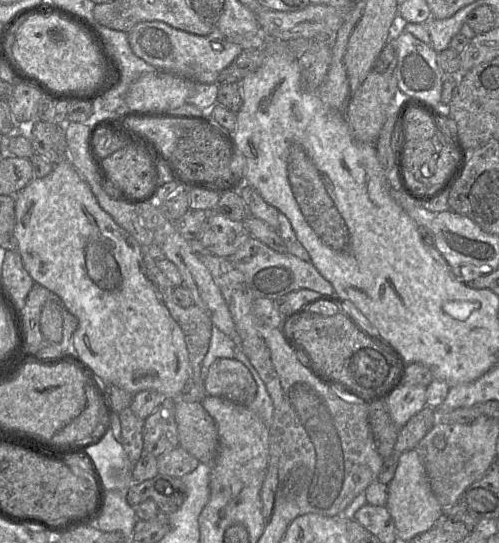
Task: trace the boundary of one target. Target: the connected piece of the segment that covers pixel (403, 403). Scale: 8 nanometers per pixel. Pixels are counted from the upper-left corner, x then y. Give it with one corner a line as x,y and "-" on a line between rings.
402,385
387,396
389,414
399,428
427,406
426,392
425,386

